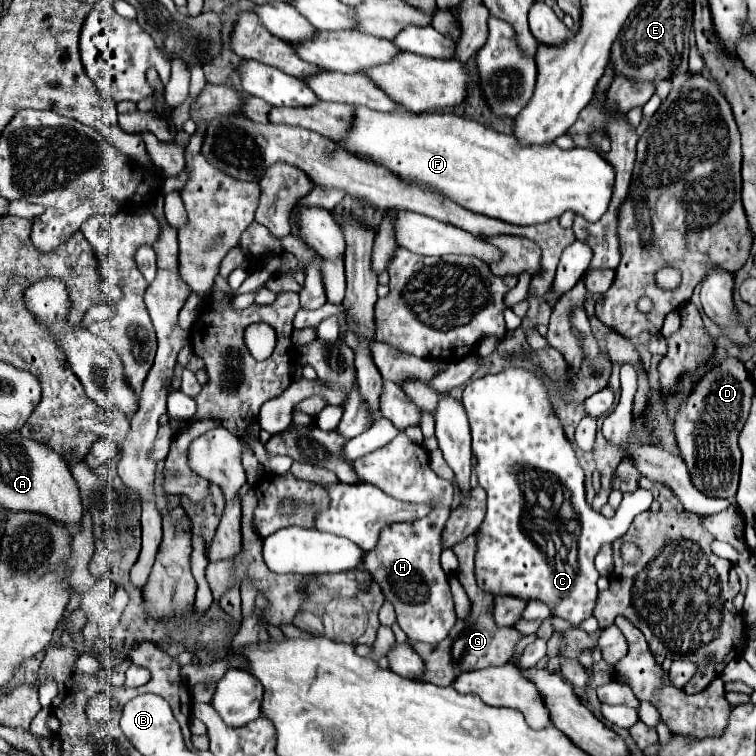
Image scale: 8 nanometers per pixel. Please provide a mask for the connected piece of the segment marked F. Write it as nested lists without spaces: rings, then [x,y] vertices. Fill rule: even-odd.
[[[355,107],[355,115],[347,135],[333,141],[337,149],[349,151],[357,159],[385,167],[397,175],[405,185],[417,185],[431,193],[449,197],[457,205],[495,217],[515,225],[545,223],[553,217],[561,217],[565,211],[583,215],[587,221],[599,221],[609,207],[615,171],[595,149],[559,149],[553,143],[547,145],[523,145],[513,135],[499,133],[483,123],[465,119],[453,113],[415,113],[405,107],[393,111],[373,111],[369,107]]]

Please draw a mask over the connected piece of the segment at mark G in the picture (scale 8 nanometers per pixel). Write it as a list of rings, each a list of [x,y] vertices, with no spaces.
[[[471,535],[469,539],[455,543],[453,553],[459,559],[459,569],[455,571],[455,577],[461,581],[461,585],[467,591],[467,597],[471,601],[471,611],[465,619],[457,619],[453,631],[449,633],[451,637],[443,639],[437,645],[429,643],[417,643],[411,641],[413,649],[419,649],[421,659],[427,665],[427,671],[423,675],[423,681],[435,683],[435,685],[451,685],[455,677],[463,671],[475,671],[475,669],[485,669],[491,665],[505,665],[515,653],[515,645],[523,639],[523,635],[515,627],[499,627],[493,619],[493,607],[495,607],[495,597],[493,593],[483,591],[477,585],[475,579],[475,553],[477,553],[477,535]]]

